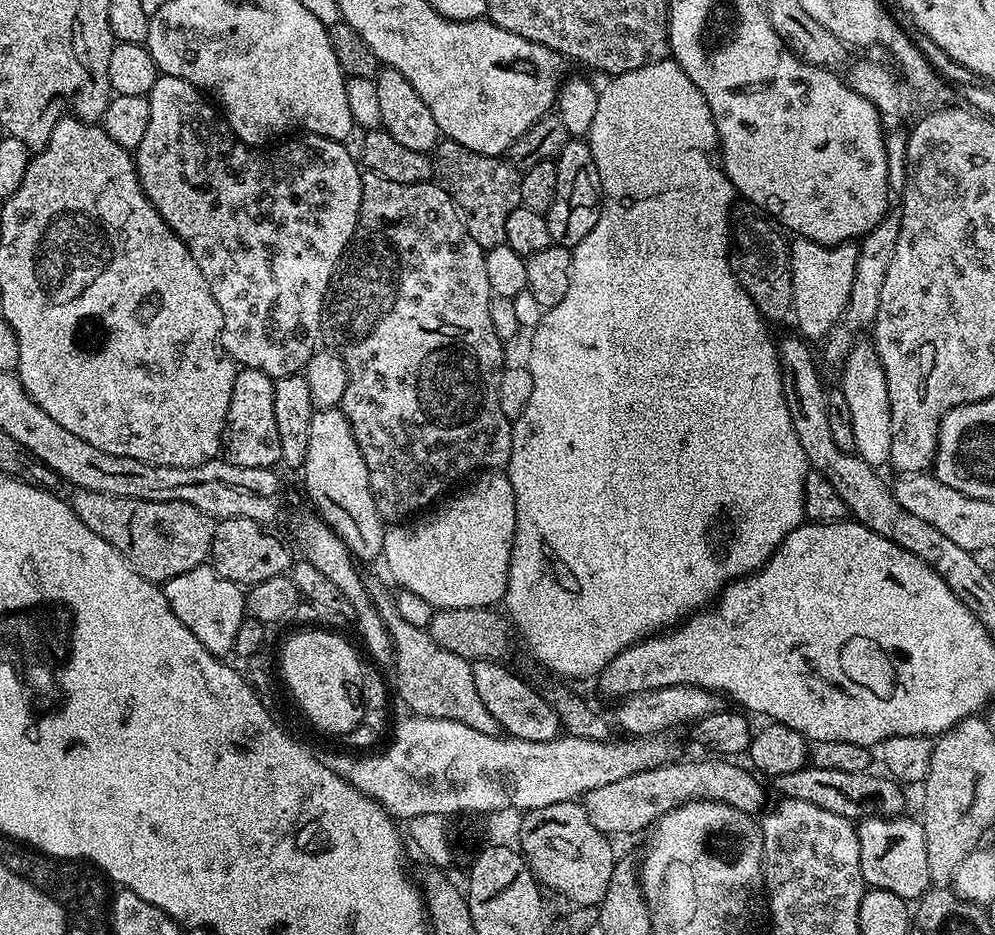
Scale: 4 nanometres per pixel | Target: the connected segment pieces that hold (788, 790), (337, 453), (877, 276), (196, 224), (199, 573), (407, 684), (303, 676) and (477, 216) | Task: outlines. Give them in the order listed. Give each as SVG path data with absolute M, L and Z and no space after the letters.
M807 766L790 774L775 777L777 797L798 802L810 802L810 806L822 806L830 814L859 822L870 816L898 816L905 811L904 792L896 780L887 775L875 776L869 770L858 774L845 774L843 770L822 770Z
M339 407L321 408L313 411L310 418L310 443L306 450L306 462L302 469L304 488L312 499L311 507L318 516L331 528L332 533L343 542L353 557L359 561L381 559L384 550L385 521L380 519L378 506L374 502L374 494L370 486L370 474L366 470L366 458L362 458L362 450L358 450L358 442L352 433L352 427Z
M892 130L885 135L884 149L887 154L887 204L888 213L859 241L858 262L854 266L854 286L850 286L850 302L840 315L840 321L832 327L832 333L823 341L824 356L836 366L843 365L853 345L857 343L860 331L867 329L876 319L878 298L882 294L882 282L890 262L894 258L894 249L898 246L898 230L902 226L901 200L906 184L906 150L908 149L908 132Z
M157 75L147 97L150 102L150 126L146 126L146 135L134 150L136 173L146 198L150 198L150 202L158 210L158 214L162 214L170 230L174 230L174 234L182 238L194 262L198 262L198 270L202 270L202 278L206 278L210 294L214 294L214 302L218 302L218 310L222 310L224 329L220 335L220 345L240 368L262 370L262 374L273 378L303 373L310 358L318 350L319 344L316 343L321 343L322 340L320 315L324 309L324 295L328 293L328 283L336 273L336 264L344 256L352 235L356 232L358 214L362 206L362 168L357 157L353 153L351 156L341 141L311 134L300 134L295 138L285 139L280 142L285 144L277 143L272 146L277 148L269 147L267 150L242 142L228 129L227 119L222 118L221 113L210 103L209 97L182 78Z
M201 566L186 574L178 574L178 578L170 578L162 587L166 602L170 610L174 610L178 622L182 622L182 626L186 626L186 630L190 630L190 634L194 634L194 638L206 646L206 650L221 658L233 651L234 638L238 638L238 626L242 626L246 619L246 592L241 585L222 578L222 574L218 574L211 566Z
M375 593L374 599L380 616L388 625L396 664L396 688L408 707L407 711L439 720L457 720L474 730L482 730L482 734L501 735L500 723L493 718L490 710L486 710L482 698L478 698L478 690L474 690L471 663L458 658L458 654L450 654L450 650L442 650L442 646L438 646L438 642L434 642L425 629L410 626L410 622L398 614L391 595Z
M300 632L297 636L290 637L280 652L280 672L284 675L297 706L304 711L305 718L314 727L340 737L358 727L363 717L361 665L362 660L356 657L355 650L332 632Z
M444 138L434 148L432 174L435 183L446 190L470 238L474 238L480 248L497 248L504 243L506 218L510 218L510 214L521 207L522 198L522 173L511 160L504 156L478 154L474 150L466 150L466 146L458 142Z

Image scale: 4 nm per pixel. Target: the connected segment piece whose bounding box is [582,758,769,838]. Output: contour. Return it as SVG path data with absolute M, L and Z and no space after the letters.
M728 758L708 759L712 760L685 759L683 762L658 766L654 770L630 774L630 778L622 778L606 786L598 786L598 790L590 790L582 798L586 814L598 831L609 838L617 838L627 832L643 833L653 822L688 800L716 800L753 814L759 813L769 803L764 793L765 781L755 771L747 768L747 772L740 762Z

